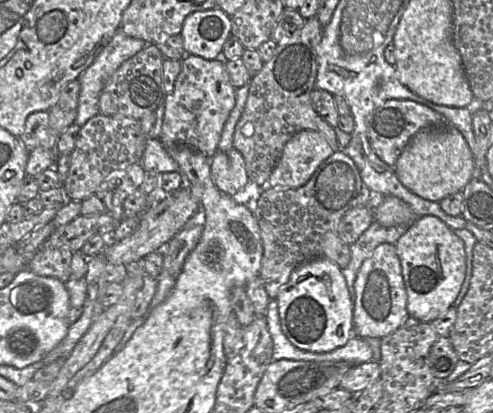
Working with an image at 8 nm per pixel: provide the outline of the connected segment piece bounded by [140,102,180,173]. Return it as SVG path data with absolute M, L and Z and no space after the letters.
M160 103L155 113L155 125L146 142L145 151L140 164L145 171L158 173L180 172L177 162L167 152L167 148L160 141L160 132L164 118L165 104Z

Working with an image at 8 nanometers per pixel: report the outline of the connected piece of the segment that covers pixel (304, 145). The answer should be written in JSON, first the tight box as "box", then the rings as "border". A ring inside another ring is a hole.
{"box":[268,130,334,189],"border":[[[302,130],[285,145],[268,181],[269,187],[291,189],[305,185],[334,149],[326,138],[312,130]]]}

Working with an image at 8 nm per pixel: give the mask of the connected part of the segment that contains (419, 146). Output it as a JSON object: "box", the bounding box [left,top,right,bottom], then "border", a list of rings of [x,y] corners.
{"box":[394,126,474,202],"border":[[[451,126],[427,127],[418,131],[399,156],[394,170],[401,183],[419,197],[440,202],[445,197],[462,192],[474,172],[474,156],[461,132]]]}

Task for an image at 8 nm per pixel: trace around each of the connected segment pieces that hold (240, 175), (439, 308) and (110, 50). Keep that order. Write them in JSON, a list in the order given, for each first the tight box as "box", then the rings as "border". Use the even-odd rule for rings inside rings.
[{"box":[210,149,249,195],"border":[[[236,149],[217,152],[210,160],[210,168],[216,187],[227,195],[234,195],[249,181],[242,155]]]},{"box":[395,216,466,323],"border":[[[420,216],[395,244],[407,293],[408,315],[431,323],[443,315],[457,298],[466,275],[465,245],[436,216]]]},{"box":[75,30,148,127],"border":[[[118,30],[109,44],[97,56],[94,62],[79,75],[80,83],[78,112],[75,123],[82,127],[93,116],[99,114],[101,91],[119,66],[148,44],[138,38],[126,35]]]}]

